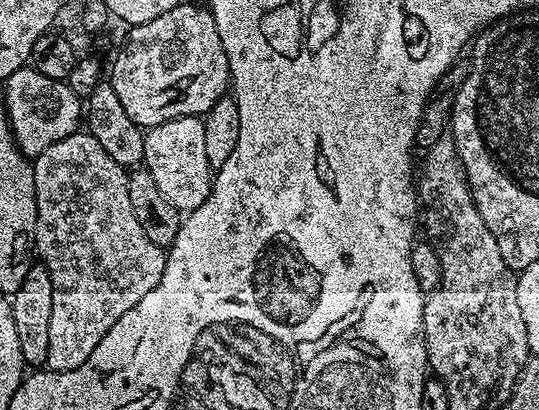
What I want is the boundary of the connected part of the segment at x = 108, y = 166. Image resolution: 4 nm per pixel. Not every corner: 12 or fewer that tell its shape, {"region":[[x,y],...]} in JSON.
{"region":[[93,135],[32,164],[50,371],[159,285],[126,168]]}

